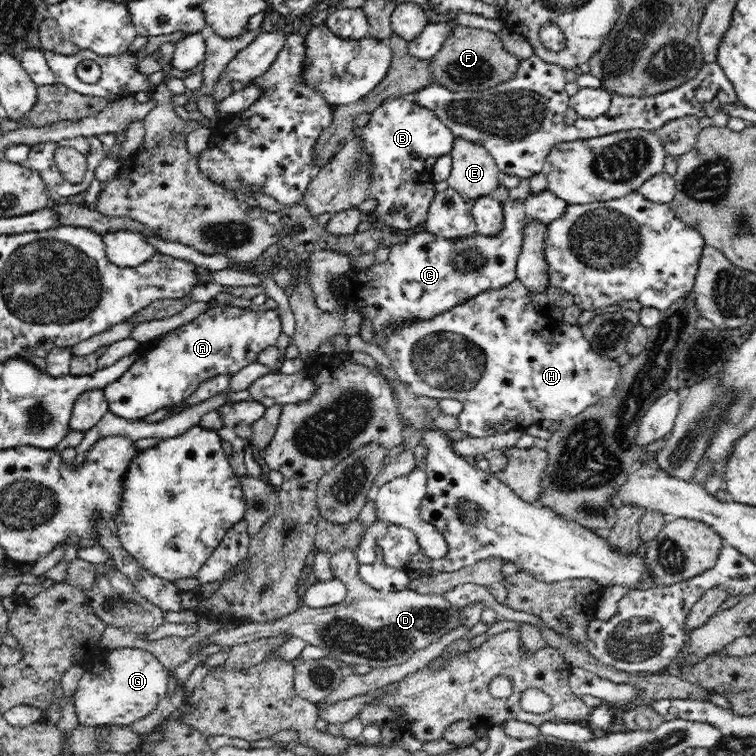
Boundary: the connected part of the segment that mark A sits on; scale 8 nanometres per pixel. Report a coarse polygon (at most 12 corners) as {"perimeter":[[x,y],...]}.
{"perimeter":[[210,305],[103,388],[139,420],[277,344],[276,311]]}

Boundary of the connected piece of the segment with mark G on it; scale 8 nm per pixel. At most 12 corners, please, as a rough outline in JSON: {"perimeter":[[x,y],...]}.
{"perimeter":[[140,648],[110,650],[73,694],[80,725],[150,714],[169,672]]}

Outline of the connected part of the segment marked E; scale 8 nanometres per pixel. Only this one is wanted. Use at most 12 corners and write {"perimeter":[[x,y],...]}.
{"perimeter":[[455,136],[448,185],[473,202],[500,186],[480,143]]}

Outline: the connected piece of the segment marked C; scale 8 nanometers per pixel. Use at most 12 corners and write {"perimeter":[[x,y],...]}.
{"perimeter":[[567,202],[502,203],[495,235],[414,232],[385,262],[330,281],[340,306],[388,326],[430,321],[517,279],[522,228]]}

